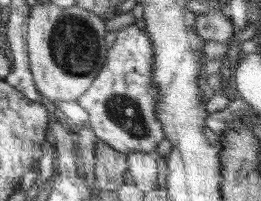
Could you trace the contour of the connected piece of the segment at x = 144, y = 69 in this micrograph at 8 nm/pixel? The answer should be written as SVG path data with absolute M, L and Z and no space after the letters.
M136 23L116 31L116 42L108 49L107 64L100 70L87 93L76 100L88 112L91 128L99 140L124 154L155 154L158 144L165 139L162 121L154 113L160 95L152 83L152 47L148 31L141 30Z

